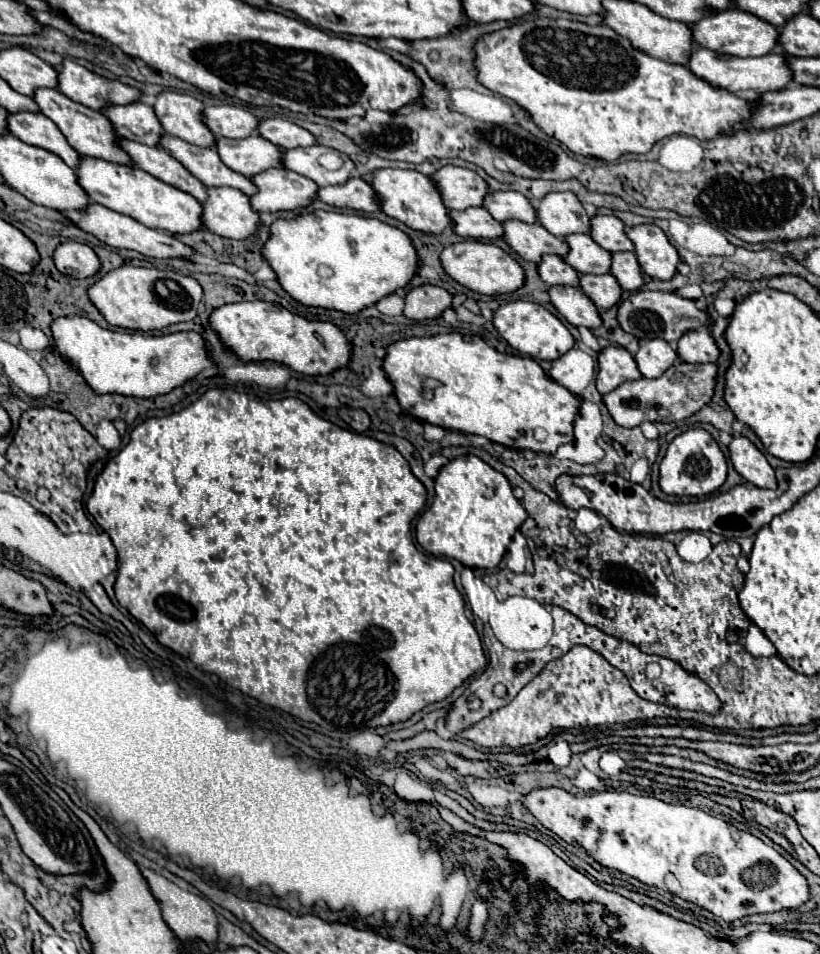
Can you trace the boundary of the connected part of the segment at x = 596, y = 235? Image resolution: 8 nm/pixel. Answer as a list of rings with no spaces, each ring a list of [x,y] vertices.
[[[614,215],[592,217],[592,239],[606,251],[634,251],[624,223]]]

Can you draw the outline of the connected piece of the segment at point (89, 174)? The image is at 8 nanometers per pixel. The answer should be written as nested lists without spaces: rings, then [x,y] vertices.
[[[82,157],[76,169],[78,183],[90,195],[94,203],[100,203],[118,213],[130,215],[146,227],[160,229],[166,233],[184,233],[184,231],[200,231],[204,223],[200,223],[200,201],[192,199],[192,195],[168,187],[168,183],[160,183],[160,179],[152,179],[146,171],[140,171],[132,165],[118,165],[104,159]]]

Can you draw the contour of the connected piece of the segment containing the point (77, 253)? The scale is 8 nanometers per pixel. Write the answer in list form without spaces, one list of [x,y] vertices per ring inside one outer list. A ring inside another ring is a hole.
[[[64,241],[54,249],[54,263],[60,273],[76,279],[86,279],[100,271],[98,255],[86,243],[76,241]]]

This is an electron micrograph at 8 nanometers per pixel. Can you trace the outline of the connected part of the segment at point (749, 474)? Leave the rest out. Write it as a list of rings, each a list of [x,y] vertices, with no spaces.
[[[734,437],[730,443],[730,459],[734,463],[734,469],[752,485],[772,489],[776,487],[776,475],[766,457],[756,449],[756,445],[750,439]]]

